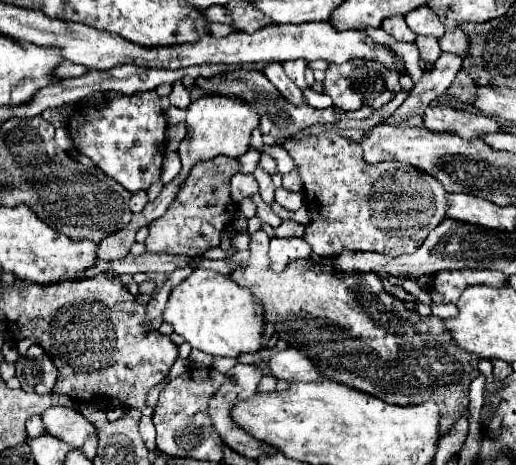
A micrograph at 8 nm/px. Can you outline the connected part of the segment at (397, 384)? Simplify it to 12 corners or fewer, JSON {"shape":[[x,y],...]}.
{"shape":[[269,268],[231,278],[329,380],[469,412],[479,356],[377,274]]}

